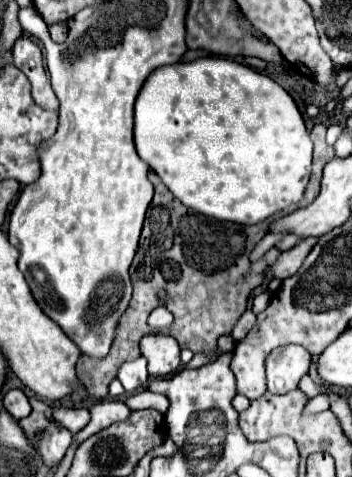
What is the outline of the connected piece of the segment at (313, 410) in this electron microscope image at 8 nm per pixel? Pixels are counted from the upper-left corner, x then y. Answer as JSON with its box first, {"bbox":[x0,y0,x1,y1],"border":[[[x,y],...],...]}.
{"bbox":[305,394,329,414],"border":[[[319,394],[319,396],[315,396],[315,398],[311,398],[309,402],[307,402],[307,406],[305,406],[305,414],[317,414],[317,412],[323,412],[323,410],[329,410],[329,398],[327,396],[323,396],[323,394]]]}

